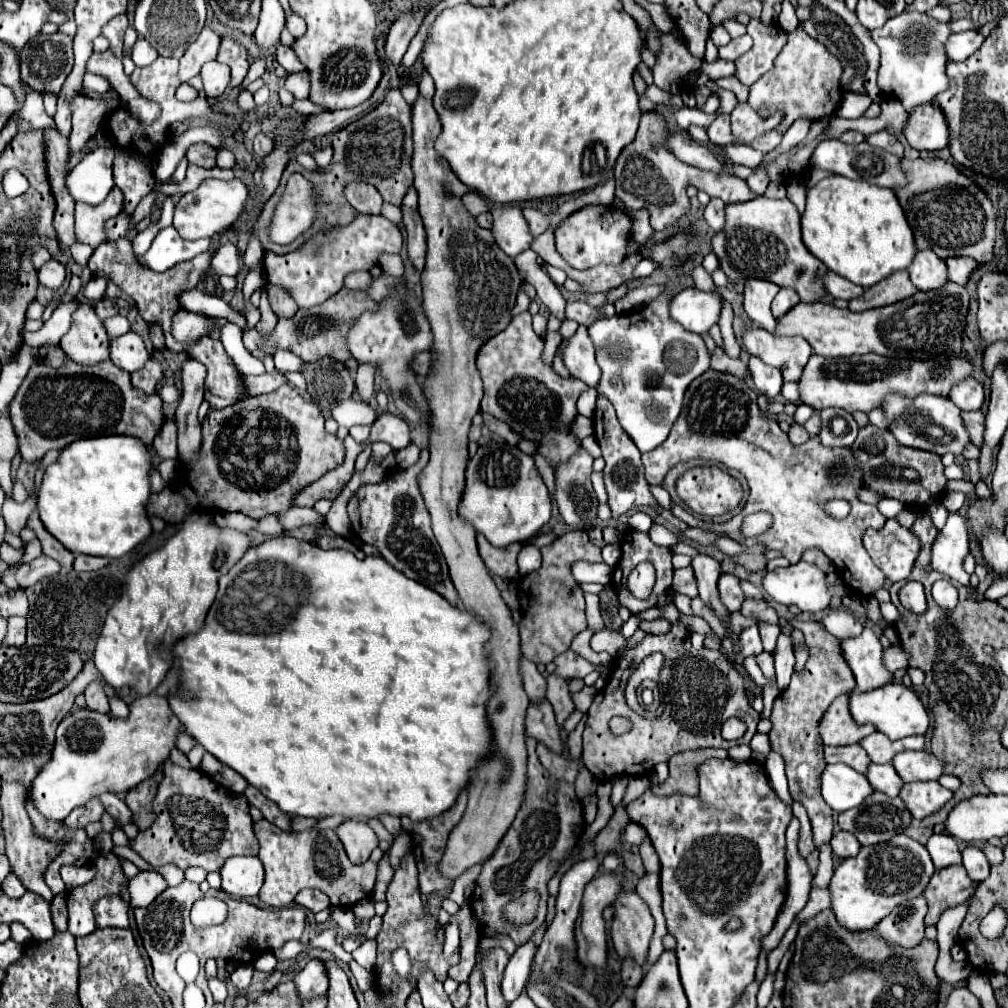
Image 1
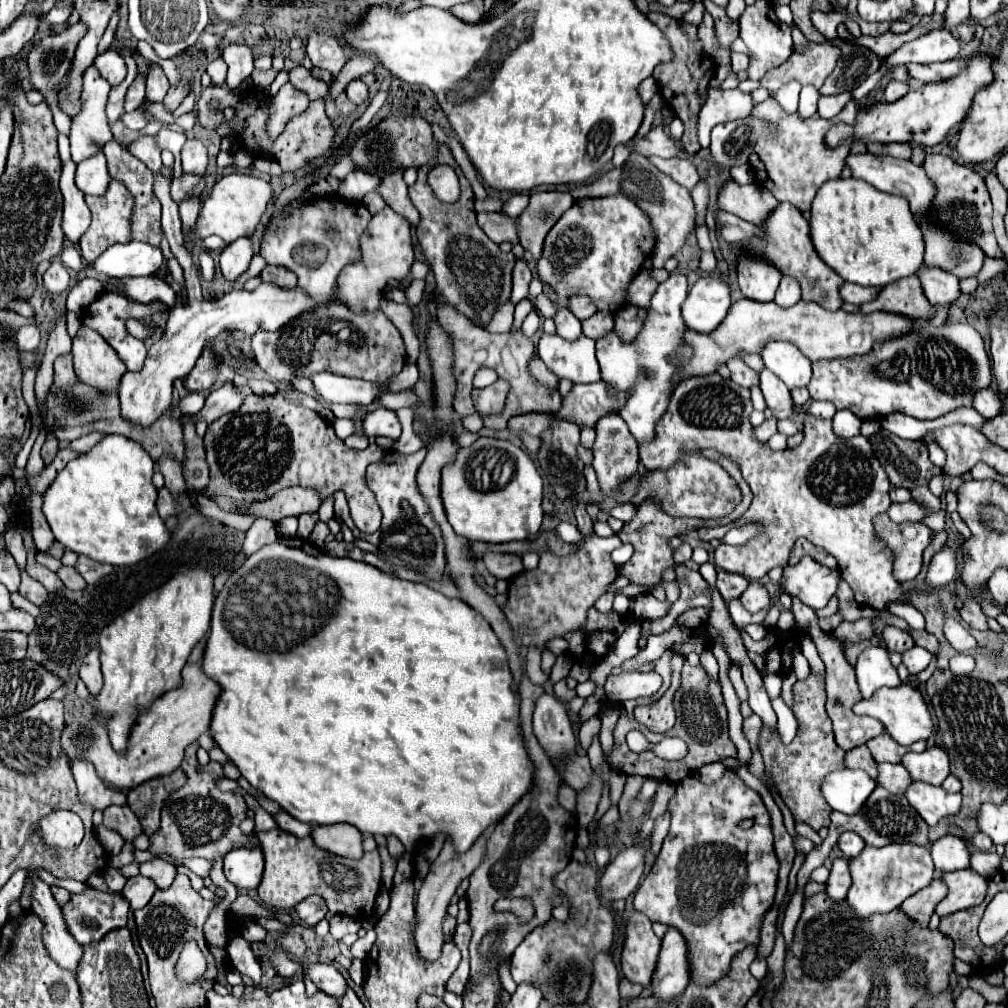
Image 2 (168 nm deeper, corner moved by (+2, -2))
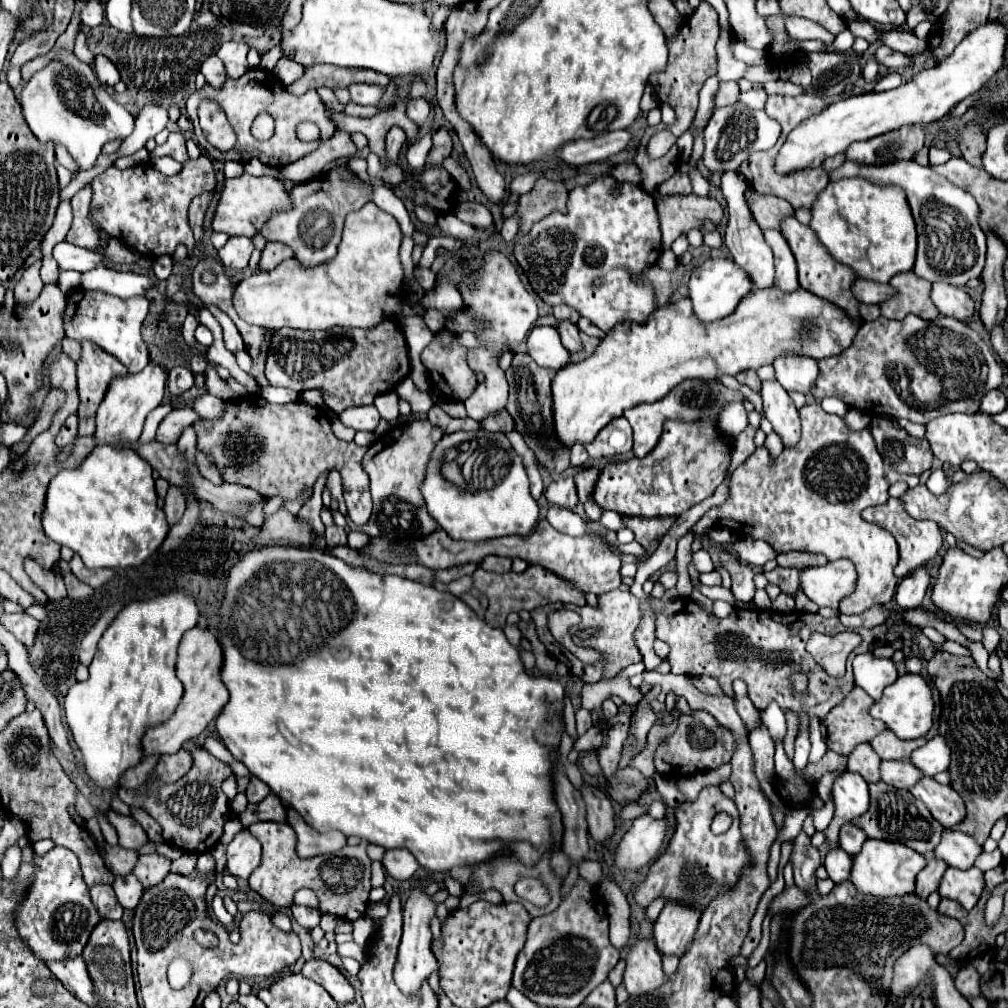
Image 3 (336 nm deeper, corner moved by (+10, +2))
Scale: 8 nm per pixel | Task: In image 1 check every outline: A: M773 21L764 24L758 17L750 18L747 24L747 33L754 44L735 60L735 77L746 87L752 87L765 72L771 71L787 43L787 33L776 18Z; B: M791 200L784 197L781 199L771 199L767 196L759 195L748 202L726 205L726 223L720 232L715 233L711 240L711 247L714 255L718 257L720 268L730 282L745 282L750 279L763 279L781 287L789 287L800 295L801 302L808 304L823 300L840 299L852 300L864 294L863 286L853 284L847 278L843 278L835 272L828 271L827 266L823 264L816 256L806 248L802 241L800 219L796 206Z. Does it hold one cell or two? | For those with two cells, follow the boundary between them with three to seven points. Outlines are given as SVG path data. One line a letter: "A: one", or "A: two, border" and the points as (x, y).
A: one
B: two, border (828, 271), (822, 277), (822, 282), (830, 297)

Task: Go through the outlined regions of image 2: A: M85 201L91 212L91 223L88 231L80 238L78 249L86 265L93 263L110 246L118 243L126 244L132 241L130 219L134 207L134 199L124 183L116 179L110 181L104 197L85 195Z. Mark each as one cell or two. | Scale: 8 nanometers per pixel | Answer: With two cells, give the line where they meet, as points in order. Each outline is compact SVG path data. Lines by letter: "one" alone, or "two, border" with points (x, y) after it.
A: one

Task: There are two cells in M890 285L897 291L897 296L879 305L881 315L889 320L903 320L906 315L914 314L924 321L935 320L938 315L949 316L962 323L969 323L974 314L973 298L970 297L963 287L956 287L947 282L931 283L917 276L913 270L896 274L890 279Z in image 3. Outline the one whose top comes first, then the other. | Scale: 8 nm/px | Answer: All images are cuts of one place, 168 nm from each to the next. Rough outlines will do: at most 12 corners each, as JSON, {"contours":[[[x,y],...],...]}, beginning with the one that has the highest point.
{"contours":[[[913,270],[896,274],[897,296],[879,305],[886,319],[914,314],[924,321],[940,315],[932,283]],[[932,283],[940,315],[969,323],[975,301],[963,287]]]}

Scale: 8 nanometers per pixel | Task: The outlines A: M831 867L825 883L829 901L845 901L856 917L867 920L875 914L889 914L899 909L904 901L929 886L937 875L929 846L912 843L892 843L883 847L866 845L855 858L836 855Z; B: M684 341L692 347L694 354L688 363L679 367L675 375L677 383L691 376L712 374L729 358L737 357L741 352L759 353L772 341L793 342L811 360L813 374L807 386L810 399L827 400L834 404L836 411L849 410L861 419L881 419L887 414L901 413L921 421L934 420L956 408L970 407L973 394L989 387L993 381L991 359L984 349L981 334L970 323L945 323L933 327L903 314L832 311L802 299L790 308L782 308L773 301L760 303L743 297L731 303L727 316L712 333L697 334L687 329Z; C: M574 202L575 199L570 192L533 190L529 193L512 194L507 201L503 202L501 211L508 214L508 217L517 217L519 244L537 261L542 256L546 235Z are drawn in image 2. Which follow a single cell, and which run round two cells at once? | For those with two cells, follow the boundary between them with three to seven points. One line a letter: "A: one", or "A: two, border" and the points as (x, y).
A: two, border (848, 859), (847, 866), (851, 883), (848, 886), (845, 900)
B: two, border (918, 324), (905, 335), (878, 342), (866, 353), (816, 359), (811, 362)
C: two, border (529, 193), (527, 204), (516, 216)

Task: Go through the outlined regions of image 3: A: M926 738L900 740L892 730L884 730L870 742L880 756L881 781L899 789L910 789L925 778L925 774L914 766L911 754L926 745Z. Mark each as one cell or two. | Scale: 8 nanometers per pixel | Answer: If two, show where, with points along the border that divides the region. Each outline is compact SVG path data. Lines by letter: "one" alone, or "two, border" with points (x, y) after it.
A: two, border (910, 759), (885, 759), (883, 761)

